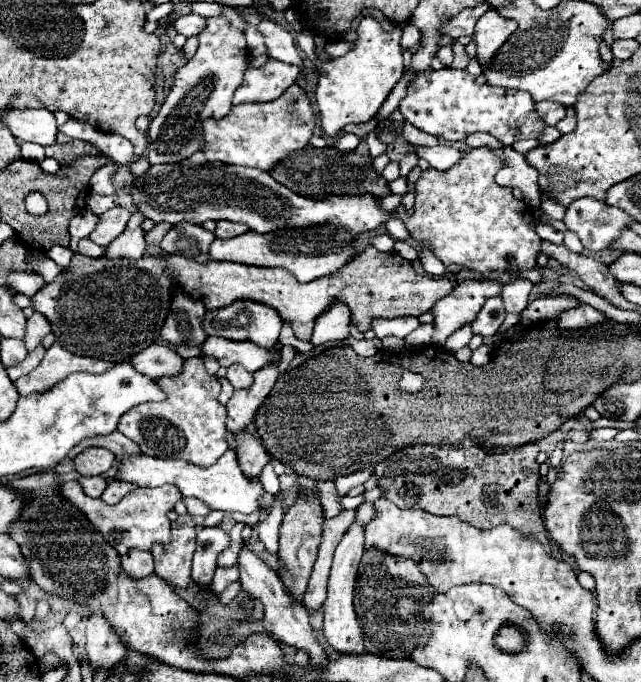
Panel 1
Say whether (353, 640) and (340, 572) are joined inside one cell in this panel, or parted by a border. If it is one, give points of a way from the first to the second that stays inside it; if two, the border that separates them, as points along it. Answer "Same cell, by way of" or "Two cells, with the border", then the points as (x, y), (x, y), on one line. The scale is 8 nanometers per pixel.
Same cell, by way of (345, 607)

